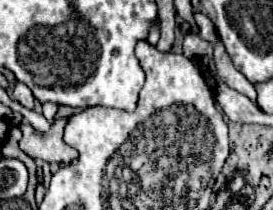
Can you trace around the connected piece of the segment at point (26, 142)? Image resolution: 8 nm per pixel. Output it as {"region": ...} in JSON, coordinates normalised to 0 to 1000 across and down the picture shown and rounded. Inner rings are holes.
{"region":[[[212,562],[190,581],[168,638],[147,638],[103,581],[81,581],[88,648],[73,667],[73,705],[117,752],[212,771],[212,781],[256,781],[271,752],[286,752],[286,724],[227,667],[242,590],[249,590],[249,562]]]}

